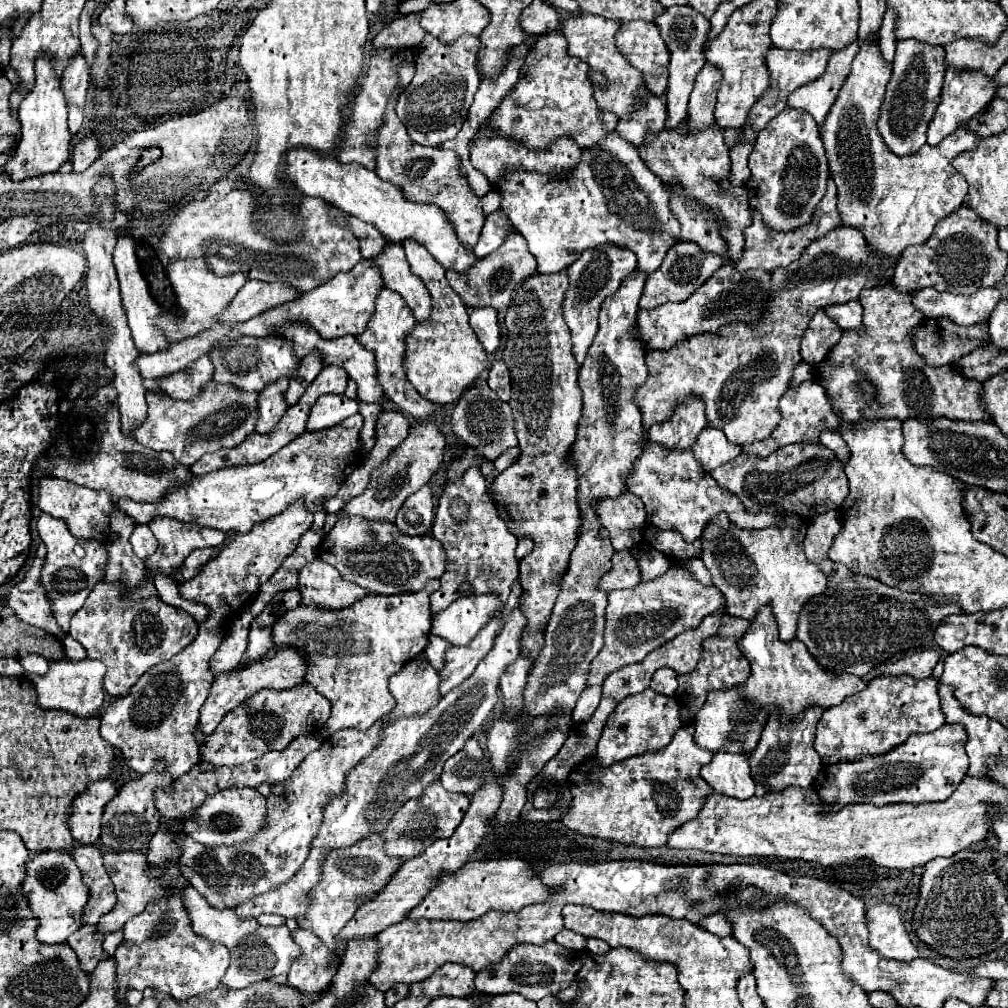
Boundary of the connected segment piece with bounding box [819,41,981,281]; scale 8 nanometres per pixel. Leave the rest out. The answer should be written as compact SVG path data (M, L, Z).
M859 41L861 51L851 63L851 71L825 117L819 133L827 151L829 171L837 185L837 207L841 225L861 229L867 247L883 259L883 277L893 279L893 269L903 251L911 245L925 243L939 219L957 211L965 203L967 181L951 161L973 147L979 135L957 129L939 145L923 145L909 157L897 157L883 143L877 131L879 109L885 87L891 79L891 65L881 59L879 45Z

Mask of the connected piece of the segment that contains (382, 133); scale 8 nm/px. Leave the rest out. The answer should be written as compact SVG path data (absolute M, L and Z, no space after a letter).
M405 57L407 61L399 65L399 89L393 91L393 99L389 99L389 107L385 109L383 125L377 129L377 147L375 147L375 173L403 189L405 199L415 203L433 203L435 207L441 207L445 211L449 223L453 225L459 241L465 249L473 251L477 245L481 227L483 227L483 215L479 209L479 197L475 197L467 185L467 181L459 175L459 159L453 151L445 151L441 147L421 147L413 143L405 131L405 125L401 119L397 119L395 103L397 95L405 91L405 87L411 83L415 75L415 59Z

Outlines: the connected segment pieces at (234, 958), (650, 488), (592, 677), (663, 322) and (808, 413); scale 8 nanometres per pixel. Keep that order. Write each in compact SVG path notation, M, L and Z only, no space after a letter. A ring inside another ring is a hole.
M185 885L183 889L183 903L191 919L193 931L209 941L219 941L223 943L229 953L231 953L231 965L227 967L221 983L231 987L231 989L243 989L251 983L271 979L273 975L287 975L291 959L299 955L299 947L291 939L291 931L281 925L281 927L261 927L257 919L239 919L233 909L217 911L205 903L205 899L191 887Z
M645 431L645 451L641 459L637 459L637 467L633 467L633 475L629 475L629 491L637 495L647 511L647 519L657 529L673 529L683 535L685 541L693 543L701 537L703 527L717 513L727 513L729 519L737 527L745 529L761 529L761 527L777 527L781 525L781 517L785 513L757 513L751 515L745 511L741 501L717 485L717 481L697 463L693 451L669 451L651 443Z
M671 567L649 583L633 589L609 591L605 609L605 645L591 661L587 685L603 685L605 677L629 663L639 663L647 653L671 641L687 629L695 629L703 617L725 607L725 599L717 587L705 587L693 579L685 567Z
M723 263L719 271L707 279L699 291L695 291L687 301L683 303L665 303L657 309L643 311L639 309L637 321L639 321L639 333L643 345L651 349L671 349L673 345L681 343L689 335L705 333L711 331L715 333L721 325L733 323L733 321L743 321L749 323L753 321L759 311L765 305L767 291L771 287L771 277L763 269L753 269L739 273L733 263Z
M805 381L797 389L789 389L781 397L779 407L781 407L781 423L777 423L777 427L773 429L773 433L769 435L769 439L763 439L763 441L745 445L743 447L745 453L755 453L759 457L767 457L771 451L775 451L775 449L779 449L783 445L789 445L789 443L817 443L817 441L821 441L825 447L833 449L841 457L843 465L847 465L847 459L849 459L847 443L835 431L837 425L839 425L839 421L837 421L837 415L831 411L831 403L829 403L829 399L825 395L825 389L819 383ZM821 429L825 429L825 431L821 431Z

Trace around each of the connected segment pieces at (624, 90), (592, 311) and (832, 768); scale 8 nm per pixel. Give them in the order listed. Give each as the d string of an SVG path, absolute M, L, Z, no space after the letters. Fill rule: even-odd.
M571 15L569 19L563 21L561 31L563 35L569 39L569 55L585 59L585 63L603 73L609 79L609 87L607 89L599 89L595 87L595 99L599 103L601 109L605 111L613 111L619 119L625 119L631 115L633 111L633 91L641 85L645 85L641 71L629 67L629 63L625 63L627 59L619 53L617 45L615 45L615 33L619 29L617 21L609 21L605 17L597 17L597 15Z
M605 245L601 255L605 257L597 257L597 247L589 247L581 253L581 257L567 269L569 275L569 289L565 291L565 301L563 301L563 319L571 331L573 337L573 357L577 359L577 363L581 365L587 349L593 343L593 337L597 333L597 315L601 309L601 303L613 295L619 285L623 283L623 279L627 275L631 275L637 267L637 257L633 255L633 251L629 249L621 249L621 247L613 247L613 245Z
M943 725L931 733L911 735L905 743L893 747L893 751L887 751L885 755L861 755L853 761L823 767L815 781L823 811L839 811L853 803L871 803L881 807L889 803L917 805L927 801L945 801L967 773L965 739L967 735L961 725Z

